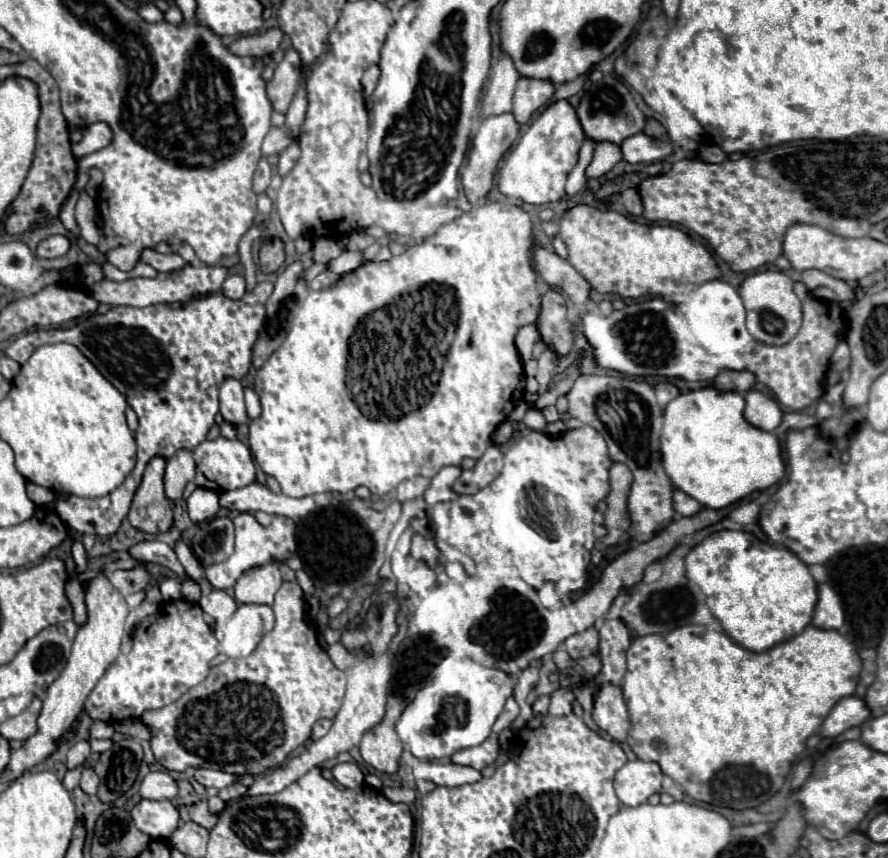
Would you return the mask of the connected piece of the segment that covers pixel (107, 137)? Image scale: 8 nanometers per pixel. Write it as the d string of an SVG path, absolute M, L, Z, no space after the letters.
M92 123L84 131L84 139L72 147L76 157L90 155L112 141L112 129L106 123Z

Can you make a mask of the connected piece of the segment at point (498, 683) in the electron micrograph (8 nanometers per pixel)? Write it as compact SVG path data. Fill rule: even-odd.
M448 663L448 669L434 673L434 677L416 693L414 701L398 719L396 731L418 759L434 761L450 757L452 753L476 747L490 737L492 725L512 691L514 685L510 675L500 669L452 667Z

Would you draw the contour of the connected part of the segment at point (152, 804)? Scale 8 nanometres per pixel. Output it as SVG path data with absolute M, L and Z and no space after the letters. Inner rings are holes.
M142 799L130 813L136 827L150 837L168 839L178 827L178 811L170 801Z

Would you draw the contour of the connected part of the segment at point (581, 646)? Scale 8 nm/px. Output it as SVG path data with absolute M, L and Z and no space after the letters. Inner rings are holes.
M590 627L584 633L578 633L578 635L568 637L564 641L564 647L566 647L566 651L568 651L568 655L572 659L582 659L582 657L588 657L588 655L596 653L598 651L598 643L600 643L598 629L596 627Z

